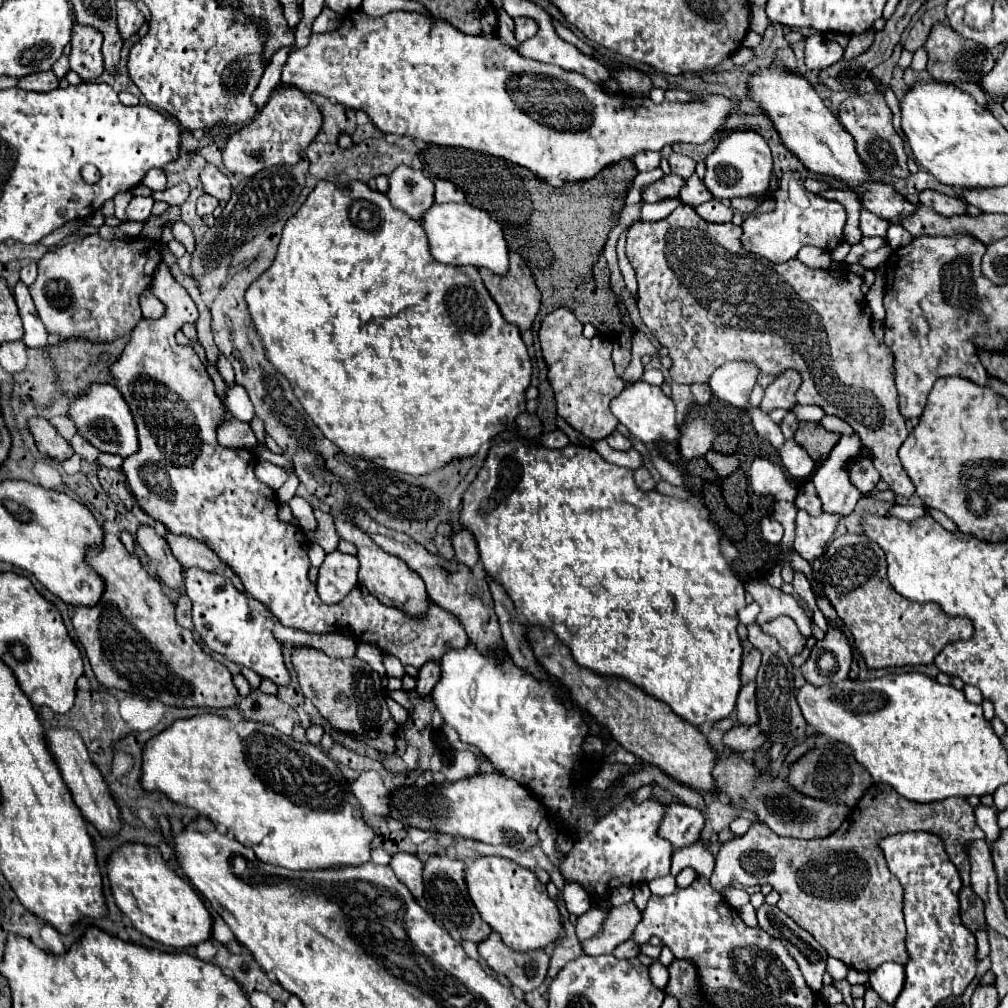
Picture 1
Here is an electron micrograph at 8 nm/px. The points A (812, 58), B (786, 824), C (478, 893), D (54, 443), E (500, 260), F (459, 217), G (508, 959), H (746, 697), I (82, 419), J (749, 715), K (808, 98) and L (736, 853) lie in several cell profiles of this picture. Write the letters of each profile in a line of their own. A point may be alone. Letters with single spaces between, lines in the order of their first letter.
A
B
C
D
E F
G
H J
I
K
L

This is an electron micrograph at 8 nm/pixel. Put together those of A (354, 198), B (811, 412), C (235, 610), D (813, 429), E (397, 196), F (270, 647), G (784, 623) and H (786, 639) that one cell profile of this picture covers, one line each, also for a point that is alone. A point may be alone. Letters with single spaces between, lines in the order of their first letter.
A
B
C F
D
E
G H

